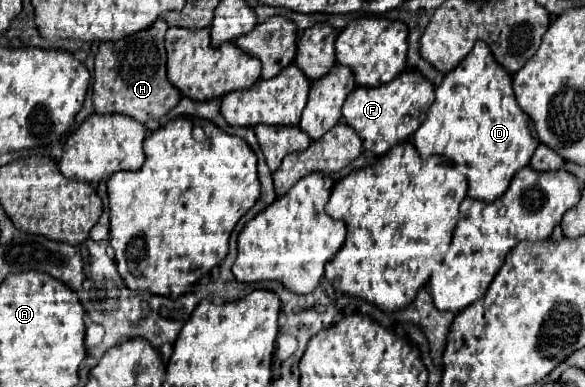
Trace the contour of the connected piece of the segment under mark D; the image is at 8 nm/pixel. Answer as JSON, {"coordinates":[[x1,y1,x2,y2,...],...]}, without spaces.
{"coordinates":[[478,40,472,52,444,76,426,120,412,142,424,156,440,154,462,164,468,178,468,196,492,202,510,184,510,178,530,162,540,140,528,126,528,114,516,104,512,76,496,62,486,42]]}

